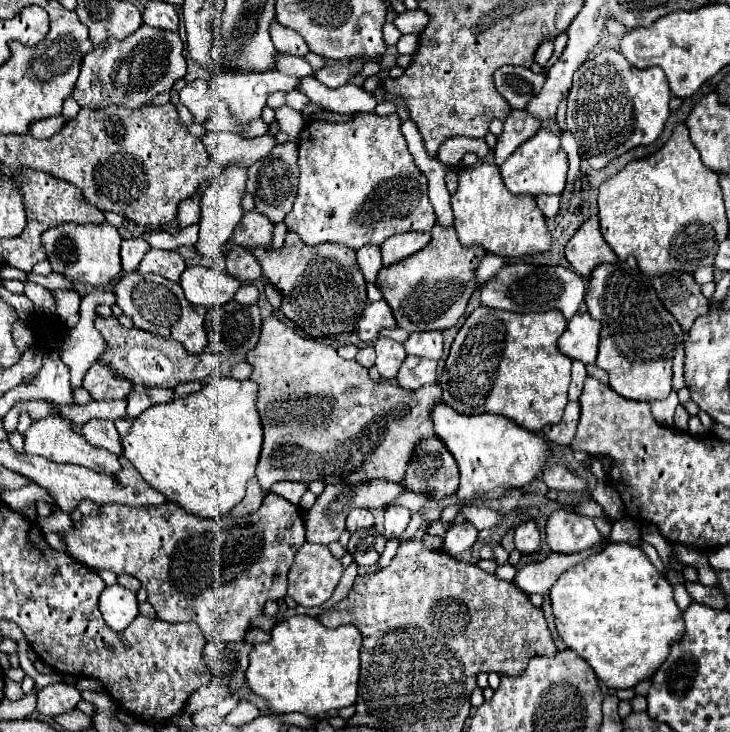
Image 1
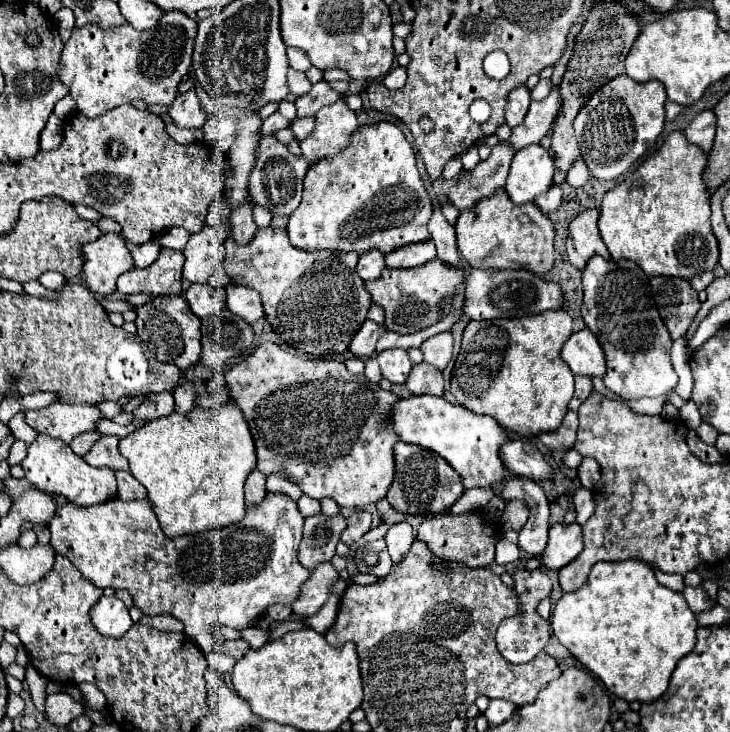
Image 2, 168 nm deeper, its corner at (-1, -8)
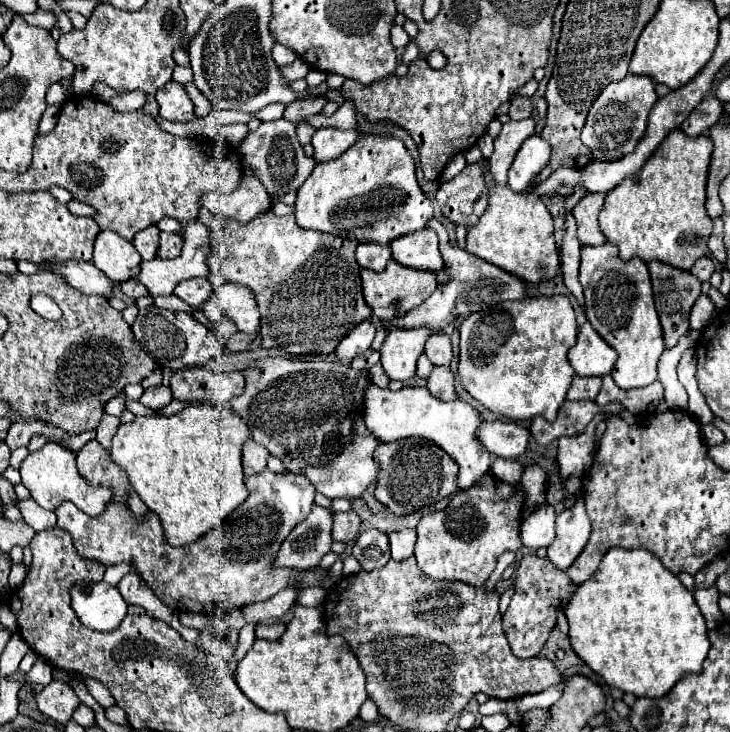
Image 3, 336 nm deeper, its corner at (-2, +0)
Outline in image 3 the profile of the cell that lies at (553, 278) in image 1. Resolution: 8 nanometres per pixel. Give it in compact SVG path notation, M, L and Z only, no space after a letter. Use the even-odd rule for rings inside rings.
M437 221L437 227L431 227L437 237L439 237L439 247L441 247L441 257L445 259L447 265L447 281L443 281L441 285L437 285L437 289L433 291L433 295L423 301L419 307L415 307L411 313L397 317L393 321L381 321L385 331L391 329L419 329L419 327L427 327L431 333L435 331L443 331L451 319L455 319L457 315L471 315L475 311L481 311L487 305L495 305L501 301L513 301L513 299L523 299L527 297L525 293L525 283L521 279L517 279L515 275L483 261L477 259L475 255L463 251L463 249L455 249L449 245L449 235L447 229Z

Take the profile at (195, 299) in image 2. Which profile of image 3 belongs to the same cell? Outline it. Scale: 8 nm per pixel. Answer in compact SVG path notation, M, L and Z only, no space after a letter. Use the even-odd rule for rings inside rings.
M189 279L189 281L179 283L173 293L179 299L183 299L187 305L201 307L209 299L209 295L213 293L213 287L207 279Z

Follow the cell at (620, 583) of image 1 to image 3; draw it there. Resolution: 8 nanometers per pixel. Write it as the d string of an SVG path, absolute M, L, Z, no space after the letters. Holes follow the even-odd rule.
M609 549L593 577L577 587L565 607L565 615L569 621L569 641L577 657L603 677L609 687L617 687L623 693L663 697L687 673L703 671L703 661L709 651L705 619L699 615L693 593L647 549Z

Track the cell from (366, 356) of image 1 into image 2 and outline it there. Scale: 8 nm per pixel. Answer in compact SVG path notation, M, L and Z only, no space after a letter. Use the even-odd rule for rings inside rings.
M376 357L366 359L366 369L364 369L364 375L366 375L366 379L368 379L368 381L372 381L372 383L378 383L378 381L382 379L382 375L380 375L380 367L378 367Z

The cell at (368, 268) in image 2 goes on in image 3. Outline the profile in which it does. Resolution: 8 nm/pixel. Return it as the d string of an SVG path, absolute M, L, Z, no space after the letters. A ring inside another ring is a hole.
M359 243L355 249L355 259L359 267L371 271L383 271L387 261L391 259L391 247L379 243Z

